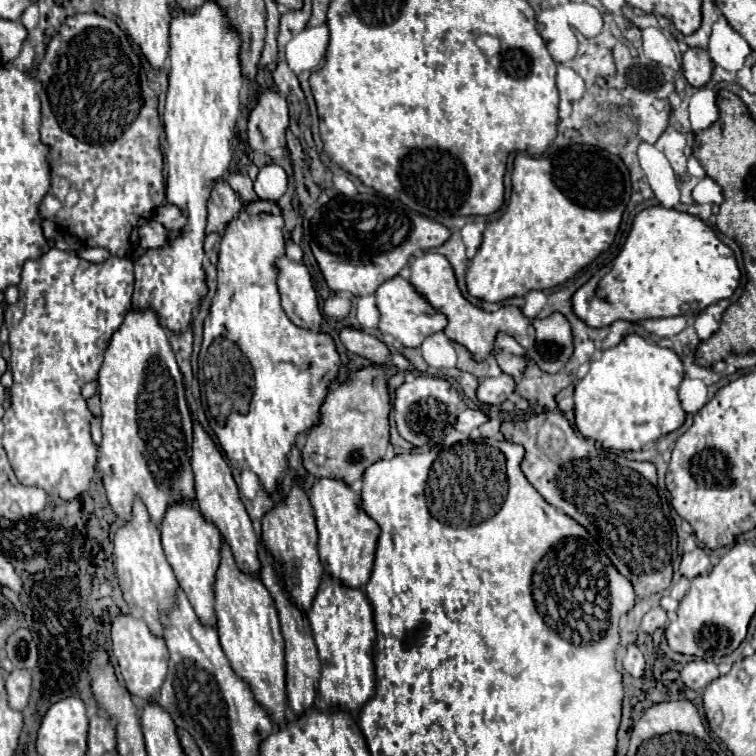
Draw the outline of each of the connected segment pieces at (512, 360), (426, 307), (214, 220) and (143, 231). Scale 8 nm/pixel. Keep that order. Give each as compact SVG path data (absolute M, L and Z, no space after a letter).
M504 332L496 334L494 358L496 358L498 366L502 368L502 372L512 376L516 382L522 378L522 374L524 374L524 370L528 366L526 348L522 348L512 336L508 336Z
M394 276L378 286L376 290L376 306L380 310L380 332L390 334L396 340L400 340L404 346L416 348L422 344L422 340L430 334L442 332L446 328L446 316L436 312L414 288L408 280Z
M216 184L214 196L208 202L208 234L214 230L224 230L230 220L238 216L244 202L228 184Z
M150 220L140 228L140 246L142 248L160 248L168 240L172 240L172 236L176 236L176 232L164 232L164 226L160 222Z

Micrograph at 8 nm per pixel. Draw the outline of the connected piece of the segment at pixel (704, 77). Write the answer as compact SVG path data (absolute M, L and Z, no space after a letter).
M688 48L682 54L682 70L684 70L686 80L694 88L702 88L712 78L714 62L710 60L710 56L708 56L708 52L704 48Z

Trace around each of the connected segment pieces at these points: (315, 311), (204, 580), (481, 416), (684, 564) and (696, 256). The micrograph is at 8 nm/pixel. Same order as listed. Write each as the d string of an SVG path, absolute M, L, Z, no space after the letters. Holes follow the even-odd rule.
M286 256L278 258L274 266L278 270L278 290L286 316L300 328L322 326L322 314L308 268Z
M192 502L174 504L168 508L164 524L162 524L162 546L166 558L176 574L176 580L184 594L188 596L200 624L216 628L216 612L214 612L214 582L216 570L220 566L220 548L222 536L216 526L200 516L200 510Z
M464 408L464 410L458 414L458 420L456 420L456 426L454 426L454 428L456 428L458 432L470 434L470 432L476 430L478 426L482 426L486 420L488 420L488 416L486 416L482 410Z
M696 548L696 550L692 550L692 552L688 552L688 554L682 556L680 572L688 580L692 580L692 578L696 578L700 574L708 574L710 570L712 570L712 562L710 562L708 554L702 548Z
M652 206L634 218L624 248L616 256L616 266L604 266L592 276L592 280L574 292L572 310L582 314L582 310L596 308L596 314L600 316L582 320L592 328L604 328L616 320L640 322L664 316L694 316L718 300L730 298L738 282L740 270L734 252L714 234L712 228L708 228L698 216L674 208ZM610 306L612 320L606 320L610 316ZM598 308L602 308L602 312L598 312Z

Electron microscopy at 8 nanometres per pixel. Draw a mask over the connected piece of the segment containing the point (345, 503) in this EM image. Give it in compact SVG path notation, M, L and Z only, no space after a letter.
M316 480L316 484L310 488L308 498L316 516L318 556L322 566L326 568L324 572L334 580L340 580L348 588L362 588L372 572L376 540L380 536L378 524L366 512L360 512L360 494L356 494L340 480Z

